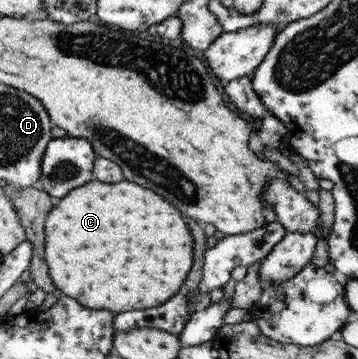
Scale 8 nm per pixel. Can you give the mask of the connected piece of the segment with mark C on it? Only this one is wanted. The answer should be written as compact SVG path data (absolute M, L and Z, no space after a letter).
M93 180L77 190L70 190L57 202L45 221L45 260L51 280L65 296L75 298L88 309L125 312L162 305L173 294L180 293L179 288L193 266L193 238L181 212L165 198L135 182L105 184Z

